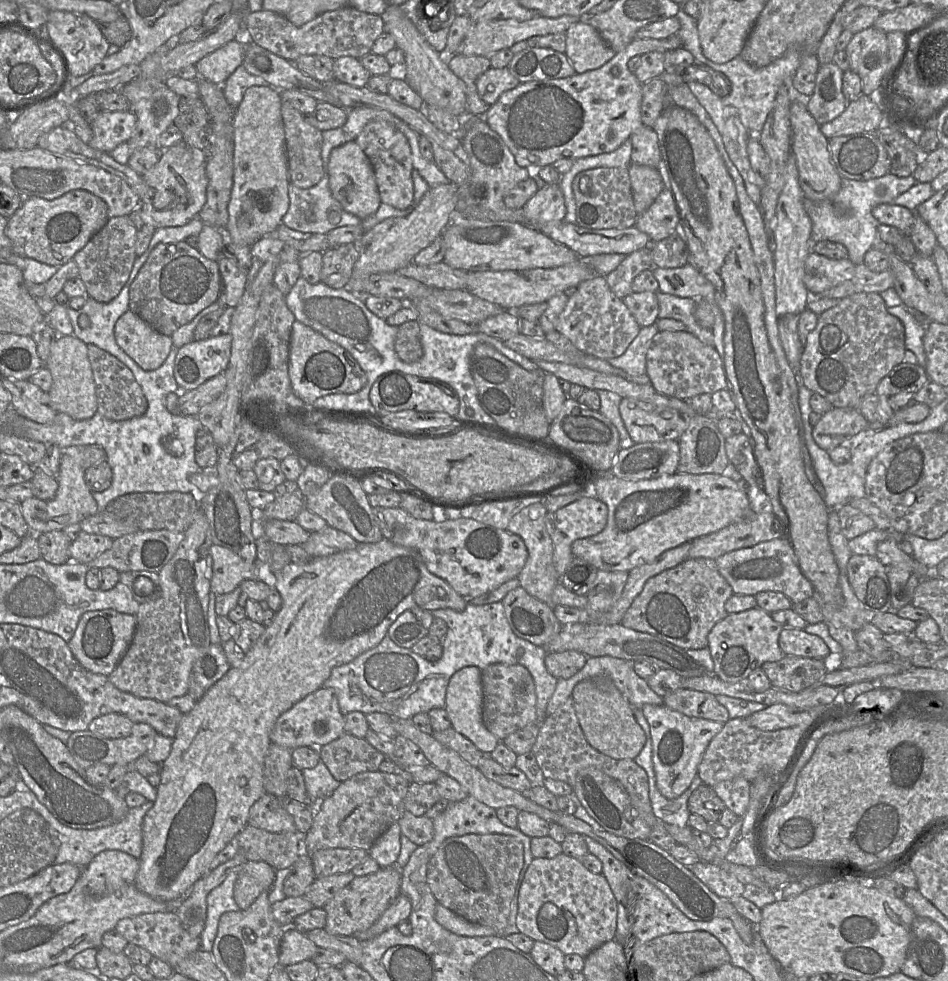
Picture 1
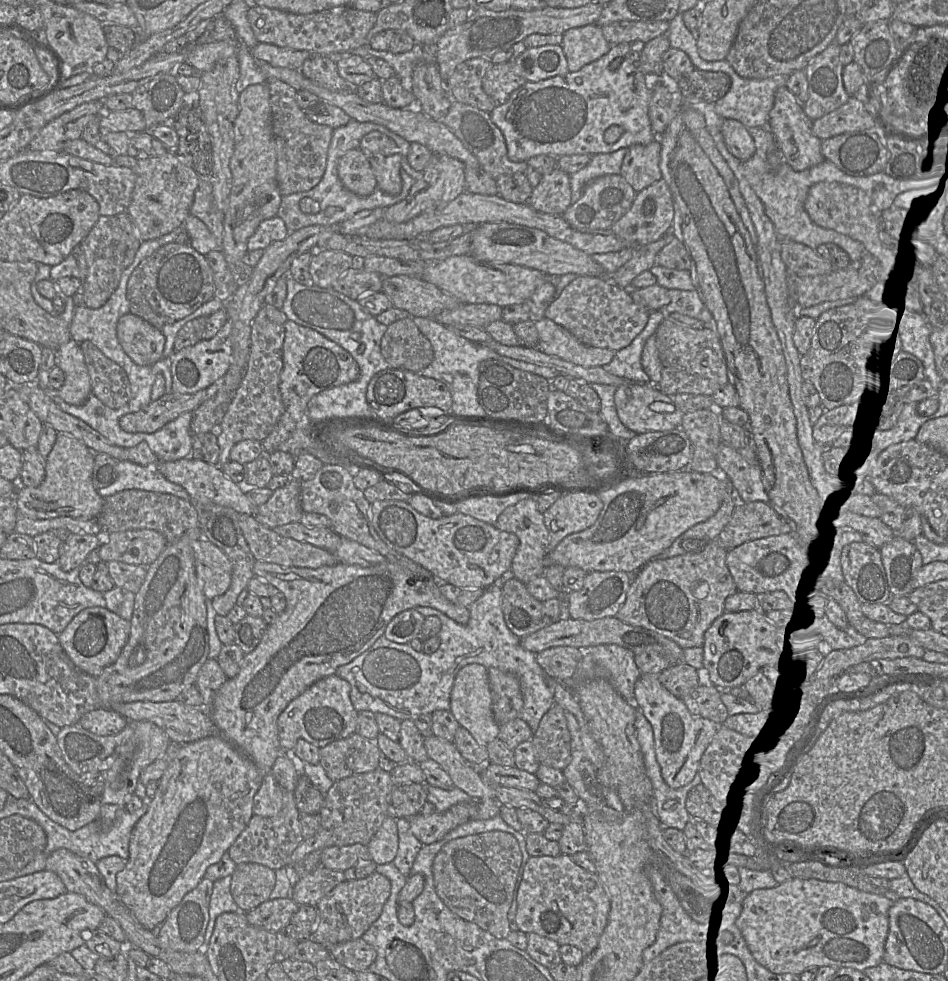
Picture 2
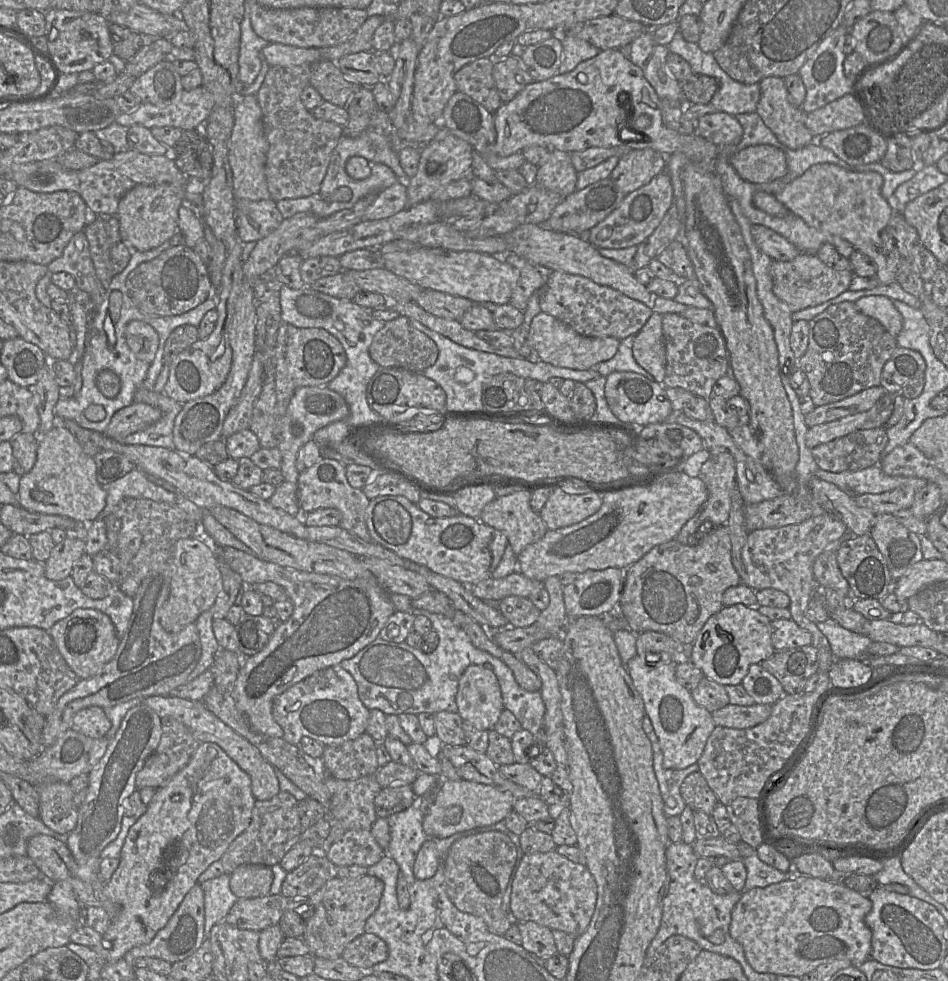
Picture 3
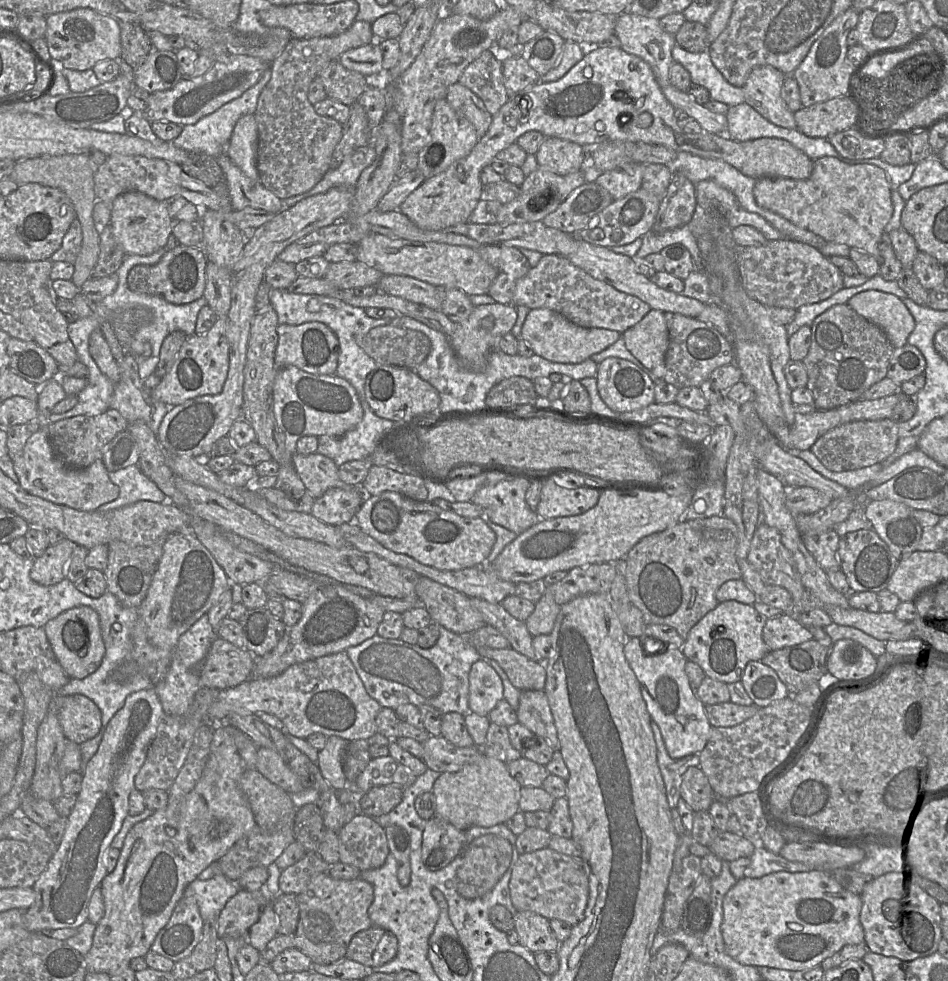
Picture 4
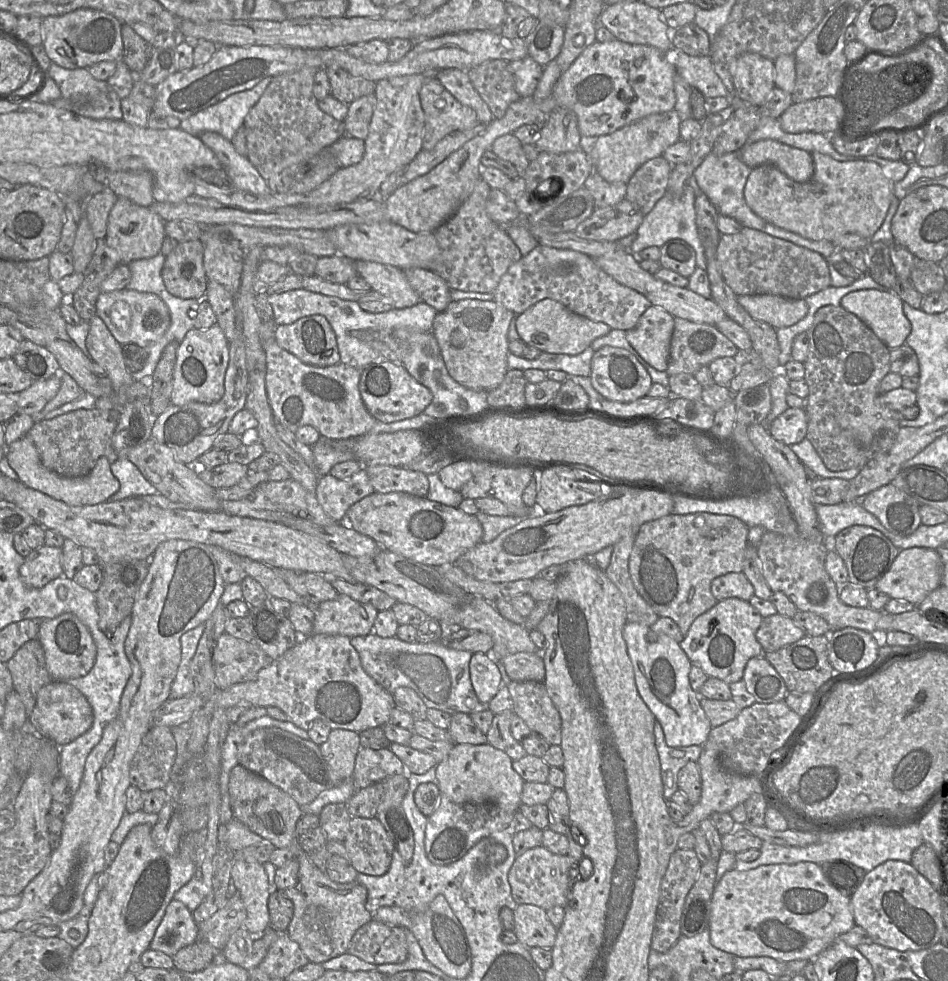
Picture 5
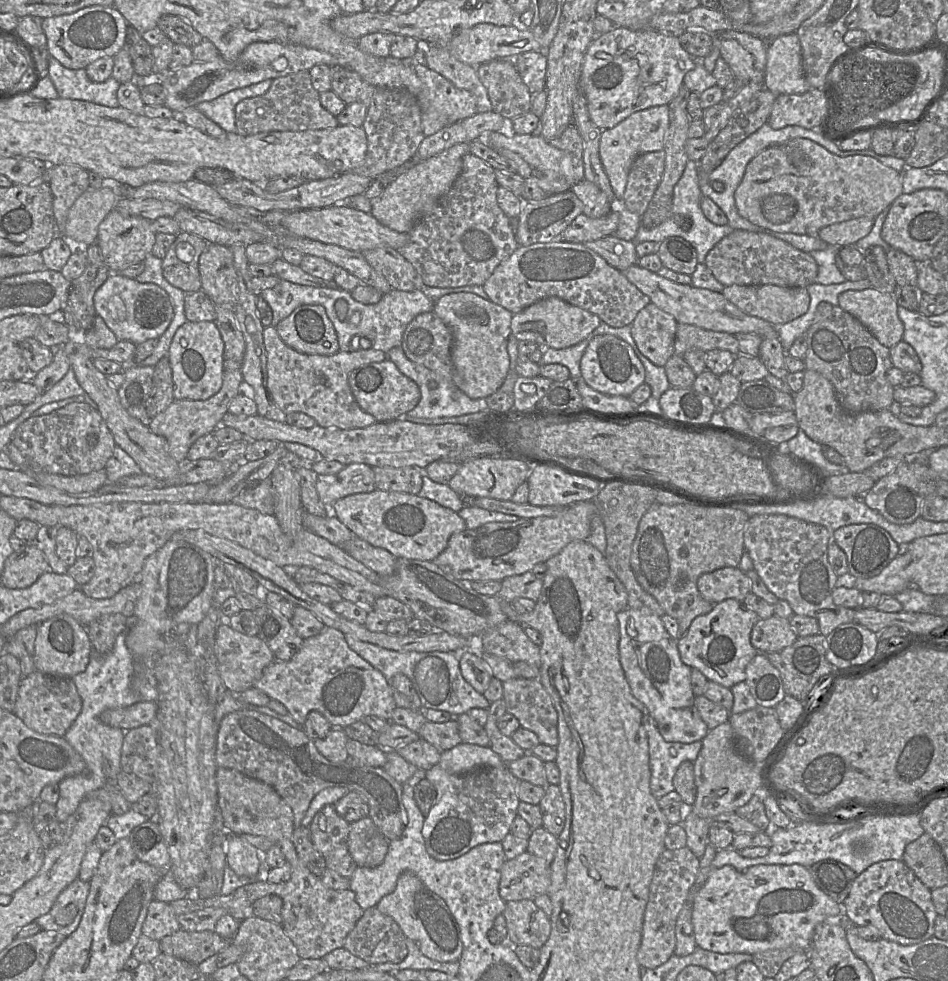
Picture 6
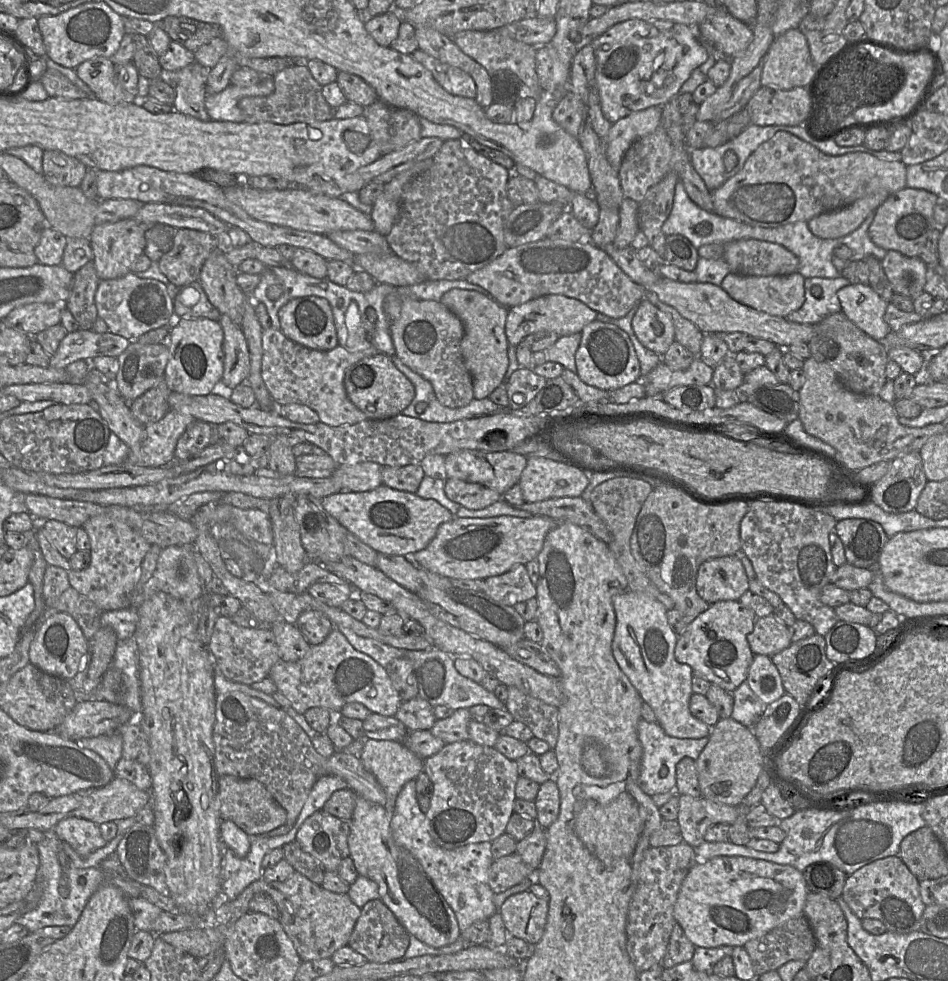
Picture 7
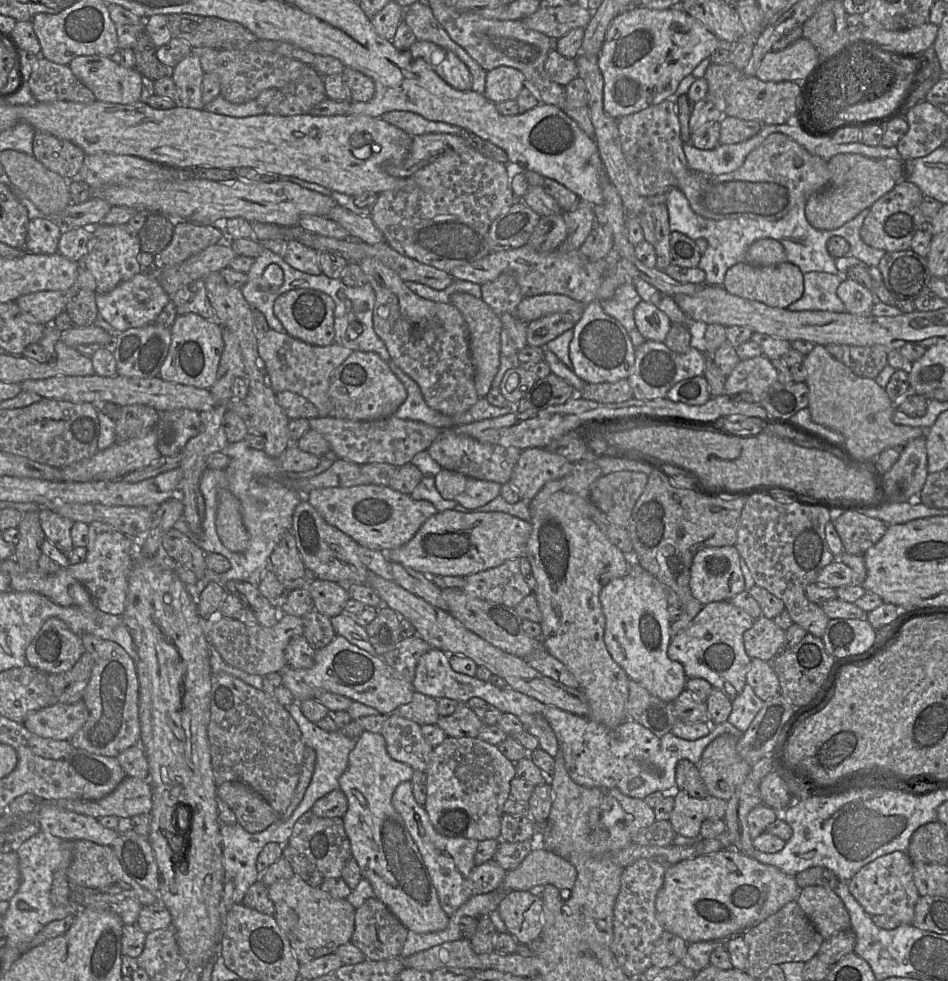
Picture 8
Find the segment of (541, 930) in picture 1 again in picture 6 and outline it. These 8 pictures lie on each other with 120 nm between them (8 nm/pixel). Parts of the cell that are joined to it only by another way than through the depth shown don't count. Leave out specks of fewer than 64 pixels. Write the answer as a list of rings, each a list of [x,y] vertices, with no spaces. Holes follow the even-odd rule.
[[[525,851],[502,865],[499,894],[505,902],[533,901],[538,895],[547,893],[550,883],[550,863]]]

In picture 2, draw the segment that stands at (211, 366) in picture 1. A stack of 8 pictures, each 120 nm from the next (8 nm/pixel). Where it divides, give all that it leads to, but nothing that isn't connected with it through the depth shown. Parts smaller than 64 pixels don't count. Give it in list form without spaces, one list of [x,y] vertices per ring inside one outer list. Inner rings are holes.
[[[227,319],[213,338],[209,340],[202,339],[196,344],[172,354],[170,358],[173,393],[196,393],[206,389],[226,374],[232,358],[231,331],[232,323]]]

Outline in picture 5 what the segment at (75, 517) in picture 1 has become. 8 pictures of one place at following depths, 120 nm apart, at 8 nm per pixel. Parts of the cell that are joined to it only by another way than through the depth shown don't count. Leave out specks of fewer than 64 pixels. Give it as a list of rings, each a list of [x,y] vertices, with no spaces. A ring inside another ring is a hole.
[[[25,436],[8,445],[5,456],[11,468],[18,475],[20,482],[71,506],[95,505],[105,502],[120,488],[119,481],[111,472],[110,461],[106,457],[98,459],[94,468],[84,477],[64,477],[42,464],[39,453],[30,437]]]

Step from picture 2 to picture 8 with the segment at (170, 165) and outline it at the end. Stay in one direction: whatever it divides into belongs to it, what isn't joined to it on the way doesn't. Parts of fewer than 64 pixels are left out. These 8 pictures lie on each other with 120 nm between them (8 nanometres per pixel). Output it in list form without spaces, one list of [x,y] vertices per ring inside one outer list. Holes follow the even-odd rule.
[[[98,224],[92,227],[93,238],[88,241],[88,253],[82,261],[94,277],[96,294],[106,293],[141,272],[138,255],[141,251],[138,232],[128,224]]]

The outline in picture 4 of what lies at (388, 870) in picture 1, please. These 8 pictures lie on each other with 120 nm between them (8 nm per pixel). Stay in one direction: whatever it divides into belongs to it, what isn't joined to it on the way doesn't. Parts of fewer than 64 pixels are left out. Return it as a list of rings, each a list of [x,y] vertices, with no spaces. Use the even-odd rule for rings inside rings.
[[[320,873],[315,876],[307,888],[297,895],[299,906],[299,921],[294,933],[295,947],[306,954],[313,964],[328,965],[343,957],[352,937],[372,926],[368,915],[368,909],[374,898],[372,884],[361,878],[351,880],[337,880],[328,873]]]

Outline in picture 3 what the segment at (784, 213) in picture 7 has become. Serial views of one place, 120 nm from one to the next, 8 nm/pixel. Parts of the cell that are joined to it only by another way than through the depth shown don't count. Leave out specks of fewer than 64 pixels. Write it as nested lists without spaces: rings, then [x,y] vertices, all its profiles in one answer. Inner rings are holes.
[[[819,163],[786,185],[775,198],[807,225],[846,240],[854,250],[872,258],[877,265],[876,277],[880,284],[889,285],[896,282],[896,269],[888,264],[880,232],[886,228],[893,208],[882,196],[882,186],[883,177],[875,171],[848,171],[835,164]]]

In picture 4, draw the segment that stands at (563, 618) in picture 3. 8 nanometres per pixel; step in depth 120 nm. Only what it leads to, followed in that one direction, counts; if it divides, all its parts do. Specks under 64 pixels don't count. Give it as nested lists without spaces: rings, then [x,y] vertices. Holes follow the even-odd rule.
[[[546,587],[545,593],[535,603],[534,611],[525,621],[529,633],[533,637],[542,634],[549,635],[553,630],[560,607],[555,602],[552,591]]]

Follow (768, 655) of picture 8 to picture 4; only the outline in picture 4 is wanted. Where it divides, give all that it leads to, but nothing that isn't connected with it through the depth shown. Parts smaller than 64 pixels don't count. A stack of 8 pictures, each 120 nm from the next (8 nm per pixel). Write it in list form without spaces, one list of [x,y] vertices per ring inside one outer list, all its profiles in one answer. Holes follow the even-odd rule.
[[[782,613],[766,620],[762,638],[772,651],[801,644],[813,639],[813,635],[798,621],[796,615]]]

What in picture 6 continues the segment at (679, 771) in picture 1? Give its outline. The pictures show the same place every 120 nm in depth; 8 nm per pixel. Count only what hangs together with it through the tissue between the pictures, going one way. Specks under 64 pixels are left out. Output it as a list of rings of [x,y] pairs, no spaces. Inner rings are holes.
[[[626,607],[617,613],[619,623],[619,659],[631,692],[647,709],[666,742],[692,743],[709,731],[697,710],[691,687],[692,668],[681,661],[674,640],[661,617],[648,608]]]

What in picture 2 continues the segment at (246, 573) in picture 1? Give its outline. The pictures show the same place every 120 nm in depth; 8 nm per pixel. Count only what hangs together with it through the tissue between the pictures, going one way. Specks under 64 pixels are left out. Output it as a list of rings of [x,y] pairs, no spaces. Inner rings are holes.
[[[205,538],[191,543],[195,571],[206,599],[223,595],[231,584],[232,565],[225,553]]]

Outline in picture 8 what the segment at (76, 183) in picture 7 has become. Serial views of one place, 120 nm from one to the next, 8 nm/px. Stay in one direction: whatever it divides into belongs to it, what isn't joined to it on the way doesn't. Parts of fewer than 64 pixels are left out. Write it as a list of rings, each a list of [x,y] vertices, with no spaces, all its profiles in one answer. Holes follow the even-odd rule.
[[[35,130],[33,156],[47,169],[70,182],[77,179],[85,153],[69,141]]]

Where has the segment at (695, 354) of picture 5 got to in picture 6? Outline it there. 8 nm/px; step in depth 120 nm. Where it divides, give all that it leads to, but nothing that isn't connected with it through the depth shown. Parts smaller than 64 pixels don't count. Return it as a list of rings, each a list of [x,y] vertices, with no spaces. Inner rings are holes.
[[[678,323],[674,353],[683,356],[686,351],[693,349],[703,352],[720,349],[737,355],[739,353],[739,343],[734,335],[726,332],[715,332],[685,323]]]

